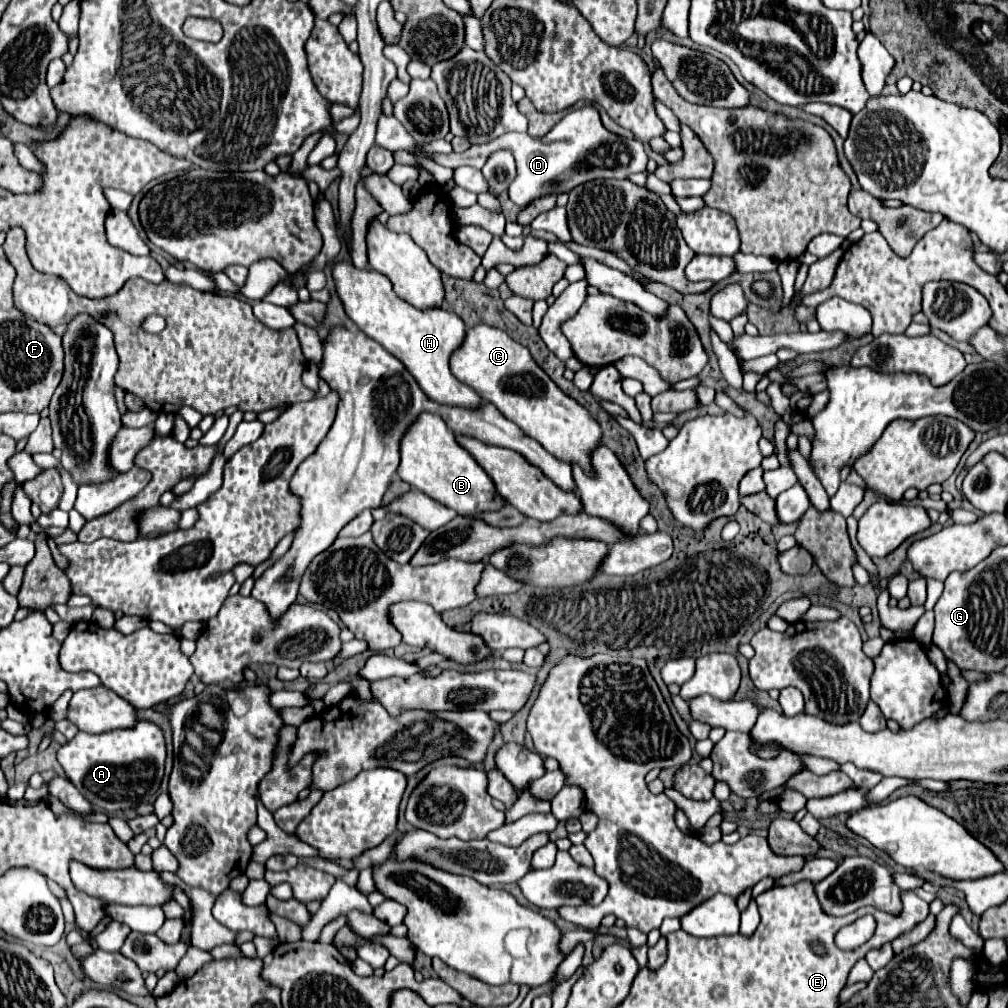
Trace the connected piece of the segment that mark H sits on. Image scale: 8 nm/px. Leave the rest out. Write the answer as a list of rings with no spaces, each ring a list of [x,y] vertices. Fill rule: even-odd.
[[[337,262],[333,266],[333,280],[347,316],[359,330],[399,358],[431,400],[465,408],[477,408],[481,404],[477,392],[457,380],[449,368],[451,352],[461,346],[465,336],[465,324],[455,312],[443,308],[419,310],[393,292],[389,278],[371,268],[359,270],[351,262]]]

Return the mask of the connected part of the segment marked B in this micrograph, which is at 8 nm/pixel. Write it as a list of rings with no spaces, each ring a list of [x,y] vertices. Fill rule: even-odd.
[[[421,412],[403,434],[399,452],[401,464],[397,474],[401,480],[463,516],[471,516],[481,510],[499,510],[505,504],[505,500],[497,494],[493,480],[481,466],[477,466],[477,462],[473,462],[473,456],[455,442],[453,432],[437,414]]]

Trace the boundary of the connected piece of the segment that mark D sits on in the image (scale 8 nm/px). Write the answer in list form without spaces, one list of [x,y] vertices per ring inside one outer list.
[[[585,106],[581,110],[569,112],[547,136],[531,138],[529,134],[507,132],[487,144],[475,144],[469,150],[457,154],[435,156],[435,162],[447,168],[459,166],[473,166],[483,168],[489,154],[495,150],[509,150],[513,152],[517,164],[517,178],[509,188],[509,198],[519,206],[527,208],[533,200],[549,196],[549,194],[563,194],[571,192],[575,186],[585,184],[597,178],[625,178],[635,172],[643,172],[647,166],[647,152],[639,140],[627,140],[613,132],[609,132],[597,114],[595,108]]]

